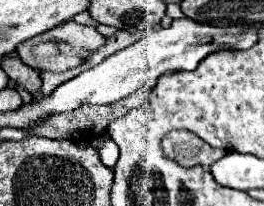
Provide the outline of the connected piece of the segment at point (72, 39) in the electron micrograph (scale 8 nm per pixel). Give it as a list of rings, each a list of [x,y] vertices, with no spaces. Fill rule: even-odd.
[[[65,21],[63,25],[57,25],[57,29],[51,29],[25,41],[23,45],[19,45],[17,53],[26,65],[31,65],[35,70],[65,71],[65,69],[77,67],[85,51],[93,53],[103,43],[105,43],[105,37],[99,35],[95,27],[79,25],[75,21]],[[43,42],[53,42],[58,49],[58,54],[51,55],[47,59],[34,54],[33,47]]]

